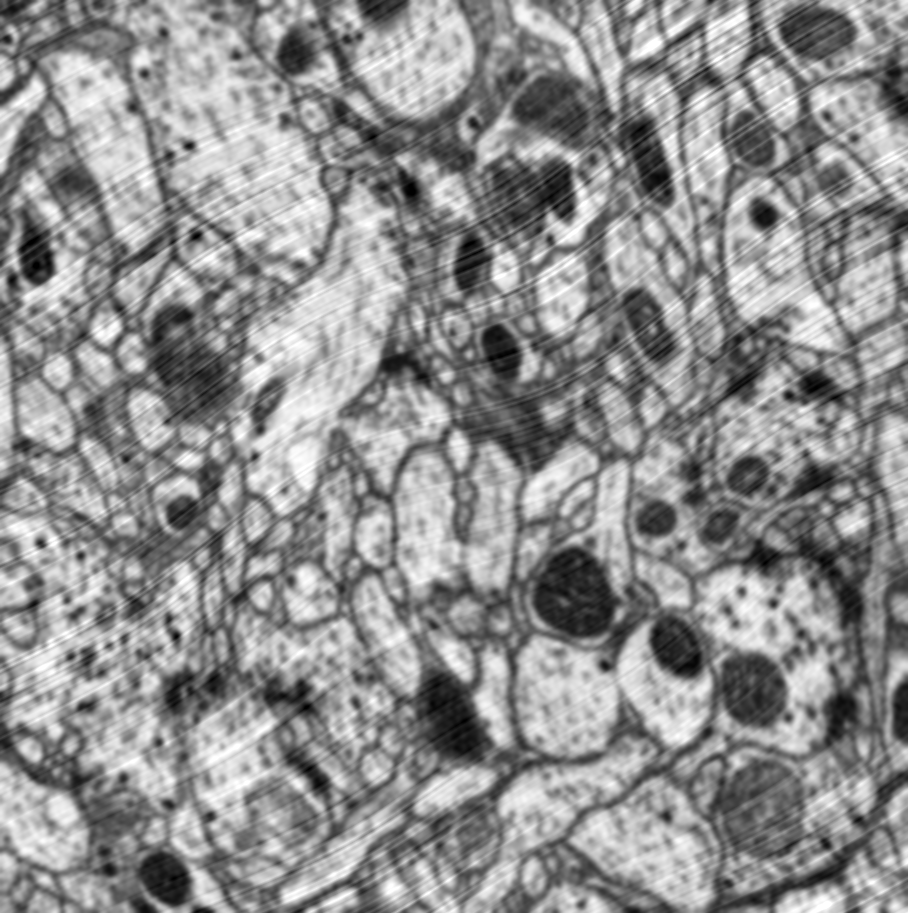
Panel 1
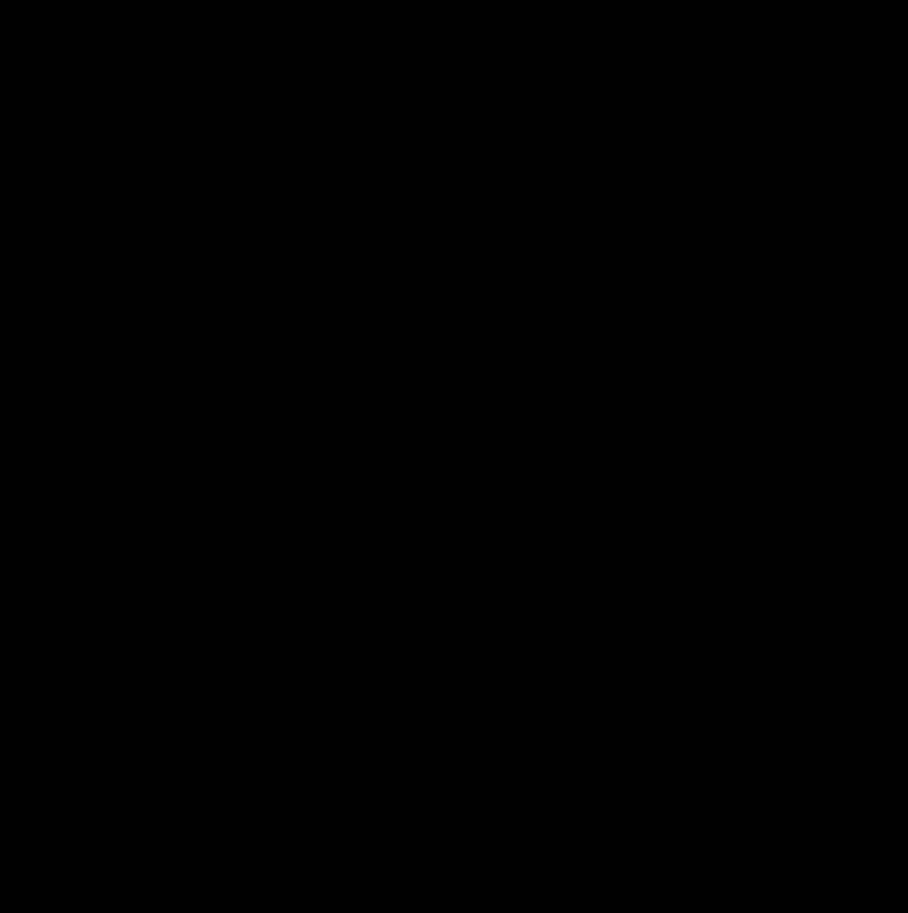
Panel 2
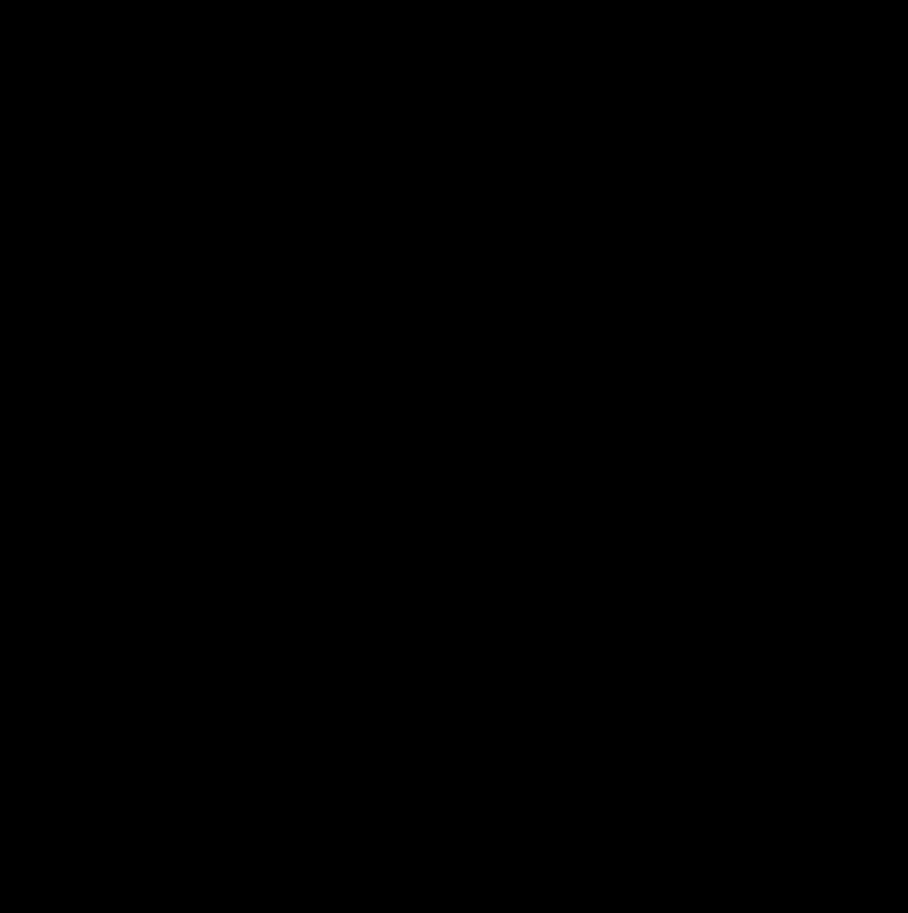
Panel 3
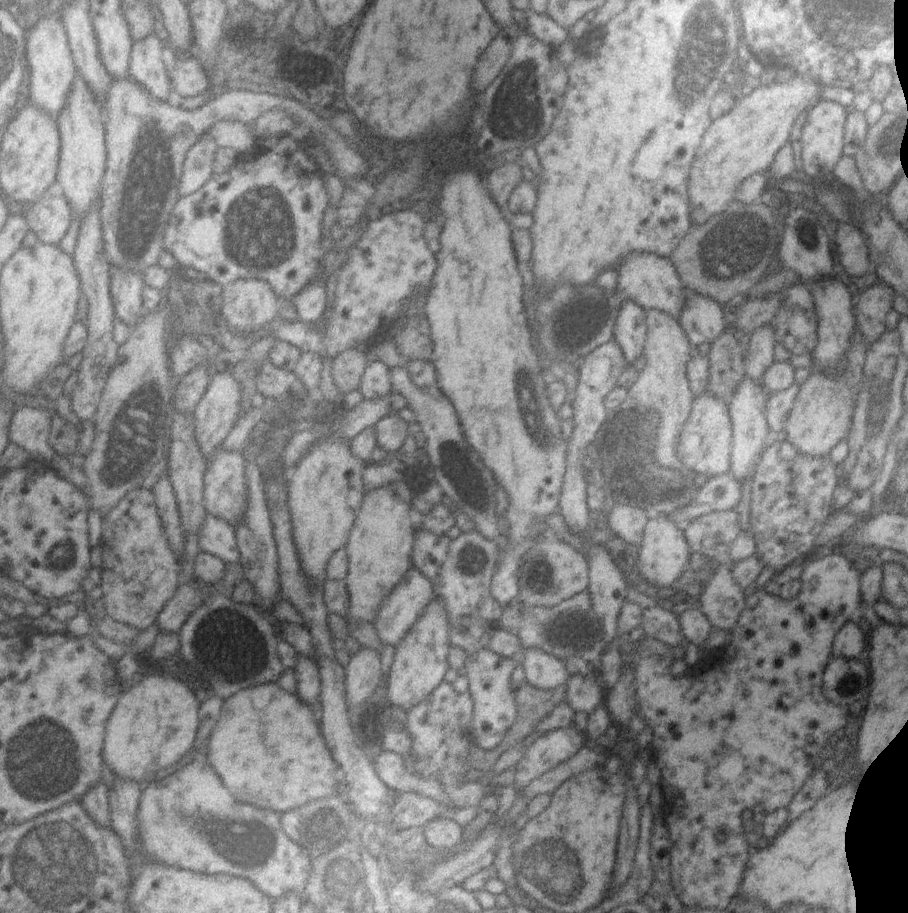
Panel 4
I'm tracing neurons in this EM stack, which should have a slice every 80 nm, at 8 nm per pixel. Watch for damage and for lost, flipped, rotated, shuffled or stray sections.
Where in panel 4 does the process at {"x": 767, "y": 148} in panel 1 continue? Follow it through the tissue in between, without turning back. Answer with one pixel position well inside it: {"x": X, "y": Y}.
{"x": 49, "y": 218}

